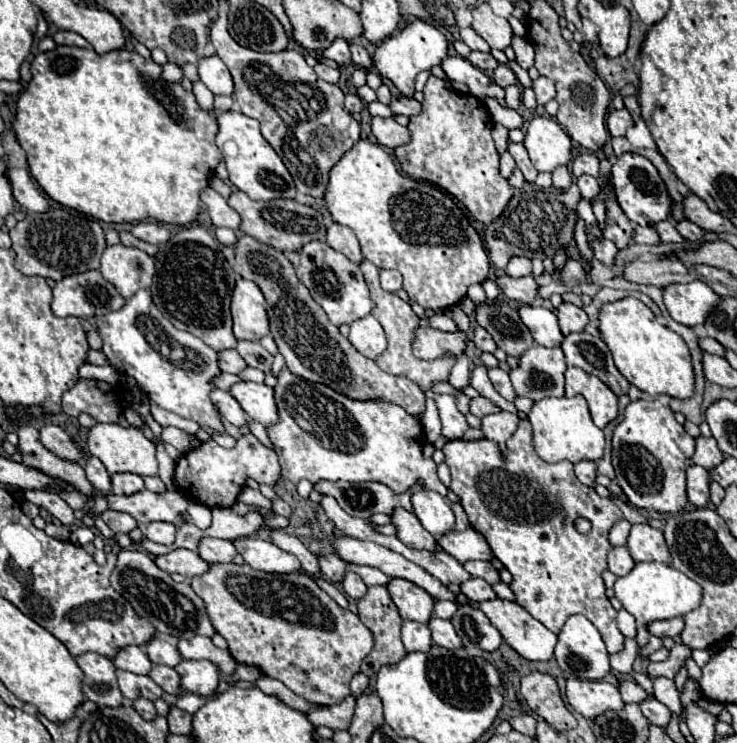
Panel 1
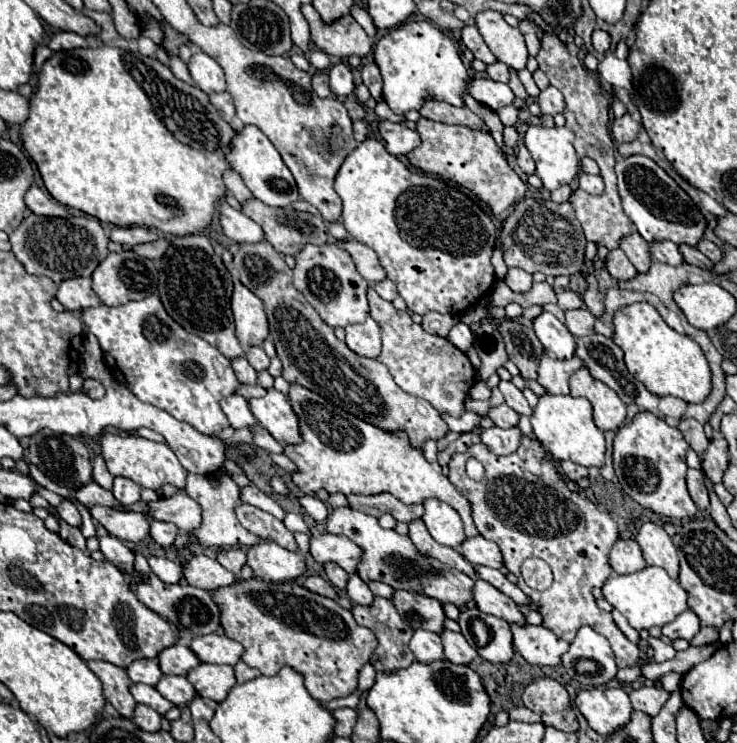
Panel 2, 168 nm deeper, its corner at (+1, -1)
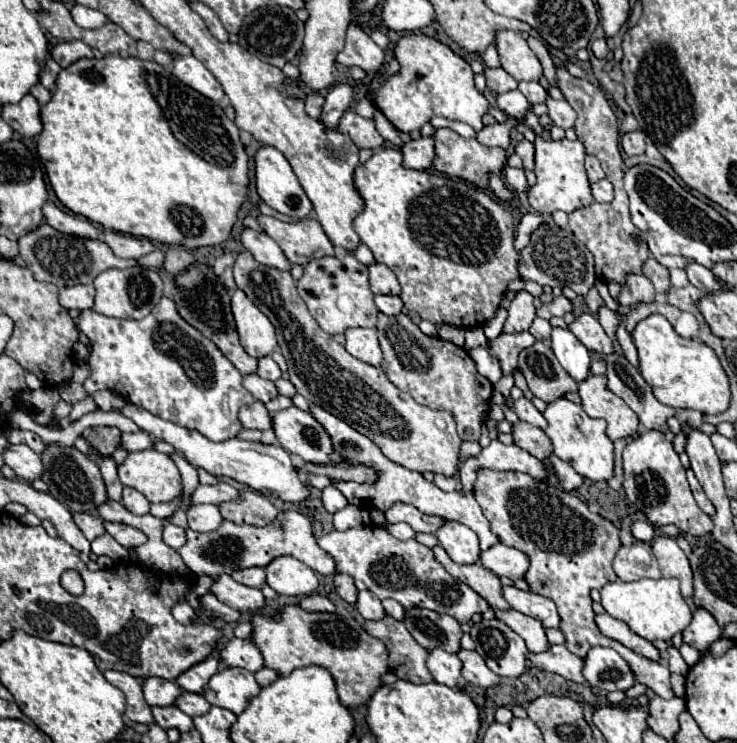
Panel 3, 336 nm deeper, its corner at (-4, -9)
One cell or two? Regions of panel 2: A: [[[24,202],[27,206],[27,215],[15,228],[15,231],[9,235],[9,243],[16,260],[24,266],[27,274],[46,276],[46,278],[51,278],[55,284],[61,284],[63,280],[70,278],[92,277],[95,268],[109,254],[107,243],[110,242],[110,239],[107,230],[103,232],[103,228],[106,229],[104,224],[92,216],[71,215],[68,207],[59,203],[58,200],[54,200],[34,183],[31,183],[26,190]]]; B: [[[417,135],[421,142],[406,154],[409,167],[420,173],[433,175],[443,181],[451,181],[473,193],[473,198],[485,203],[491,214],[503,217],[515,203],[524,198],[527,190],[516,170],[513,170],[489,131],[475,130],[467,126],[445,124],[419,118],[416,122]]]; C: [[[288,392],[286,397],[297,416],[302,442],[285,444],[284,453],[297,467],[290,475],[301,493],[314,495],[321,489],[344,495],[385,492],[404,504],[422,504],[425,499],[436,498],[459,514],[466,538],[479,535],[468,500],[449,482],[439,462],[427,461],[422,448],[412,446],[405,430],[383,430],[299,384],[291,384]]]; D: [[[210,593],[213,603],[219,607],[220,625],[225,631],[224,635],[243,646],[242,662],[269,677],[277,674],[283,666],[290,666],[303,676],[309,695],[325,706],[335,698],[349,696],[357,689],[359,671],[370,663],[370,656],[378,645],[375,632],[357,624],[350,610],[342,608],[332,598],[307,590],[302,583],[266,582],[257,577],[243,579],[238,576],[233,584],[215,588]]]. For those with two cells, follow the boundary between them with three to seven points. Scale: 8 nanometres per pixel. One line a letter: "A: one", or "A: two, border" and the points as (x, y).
A: two, border (27, 212), (48, 216), (66, 216), (70, 213)
B: one
C: one
D: one

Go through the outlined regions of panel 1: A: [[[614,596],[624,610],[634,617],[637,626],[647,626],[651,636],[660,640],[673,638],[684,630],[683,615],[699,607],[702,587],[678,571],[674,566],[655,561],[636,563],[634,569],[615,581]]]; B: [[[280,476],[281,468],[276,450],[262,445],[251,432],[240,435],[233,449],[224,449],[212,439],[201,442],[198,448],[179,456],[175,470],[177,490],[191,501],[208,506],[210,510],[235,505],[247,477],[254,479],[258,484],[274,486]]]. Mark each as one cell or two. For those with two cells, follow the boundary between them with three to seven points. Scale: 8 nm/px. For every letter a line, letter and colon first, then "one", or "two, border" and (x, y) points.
A: two, border (682, 617), (674, 616), (668, 619), (653, 620), (646, 625)
B: one

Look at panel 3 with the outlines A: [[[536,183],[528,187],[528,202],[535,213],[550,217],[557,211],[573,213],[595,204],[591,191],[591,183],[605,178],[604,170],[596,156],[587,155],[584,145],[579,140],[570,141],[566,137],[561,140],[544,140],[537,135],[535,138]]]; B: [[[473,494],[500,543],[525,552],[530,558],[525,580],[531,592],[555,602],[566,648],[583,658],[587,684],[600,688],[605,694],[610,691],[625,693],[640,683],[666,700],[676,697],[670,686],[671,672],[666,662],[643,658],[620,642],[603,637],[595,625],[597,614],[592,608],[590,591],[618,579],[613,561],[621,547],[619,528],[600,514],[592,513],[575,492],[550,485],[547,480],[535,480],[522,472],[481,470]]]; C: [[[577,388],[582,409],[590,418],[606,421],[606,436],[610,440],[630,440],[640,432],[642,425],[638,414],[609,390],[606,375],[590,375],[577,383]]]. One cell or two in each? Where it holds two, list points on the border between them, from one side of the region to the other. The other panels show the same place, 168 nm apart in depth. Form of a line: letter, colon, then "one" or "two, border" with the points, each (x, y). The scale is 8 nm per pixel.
A: two, border (586, 154), (584, 169), (587, 180), (590, 183)
B: two, border (583, 658), (595, 645), (612, 647), (629, 665), (636, 676), (637, 682)
C: one

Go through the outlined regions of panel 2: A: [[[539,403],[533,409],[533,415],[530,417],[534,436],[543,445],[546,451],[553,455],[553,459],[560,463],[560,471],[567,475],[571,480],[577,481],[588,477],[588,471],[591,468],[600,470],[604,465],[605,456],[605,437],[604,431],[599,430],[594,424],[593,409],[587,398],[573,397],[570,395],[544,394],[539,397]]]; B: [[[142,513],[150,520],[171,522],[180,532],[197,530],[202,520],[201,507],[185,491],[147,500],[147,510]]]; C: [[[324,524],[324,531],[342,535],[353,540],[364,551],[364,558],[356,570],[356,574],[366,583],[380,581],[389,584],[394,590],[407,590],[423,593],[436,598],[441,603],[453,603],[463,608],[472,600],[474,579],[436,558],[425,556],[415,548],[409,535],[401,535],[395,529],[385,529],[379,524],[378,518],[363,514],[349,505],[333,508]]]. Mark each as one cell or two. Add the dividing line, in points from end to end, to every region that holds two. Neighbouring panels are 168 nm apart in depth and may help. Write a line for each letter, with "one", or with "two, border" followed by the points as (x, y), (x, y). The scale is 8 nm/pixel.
A: two, border (560, 463), (564, 460), (570, 460), (580, 465), (585, 465), (589, 469)
B: one
C: one

